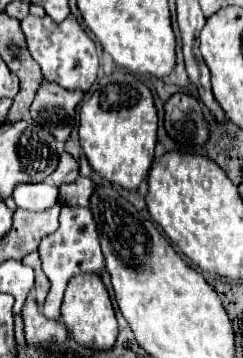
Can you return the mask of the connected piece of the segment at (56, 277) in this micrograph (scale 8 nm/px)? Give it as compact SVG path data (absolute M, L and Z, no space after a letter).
M63 205L61 215L59 215L59 229L39 243L39 255L43 263L43 273L51 281L51 289L47 295L47 301L43 305L43 315L47 319L59 321L61 319L61 303L63 303L63 293L71 277L83 275L83 273L95 273L101 275L105 267L105 259L101 255L99 247L99 235L97 235L97 225L93 221L93 215L85 207L71 207Z

